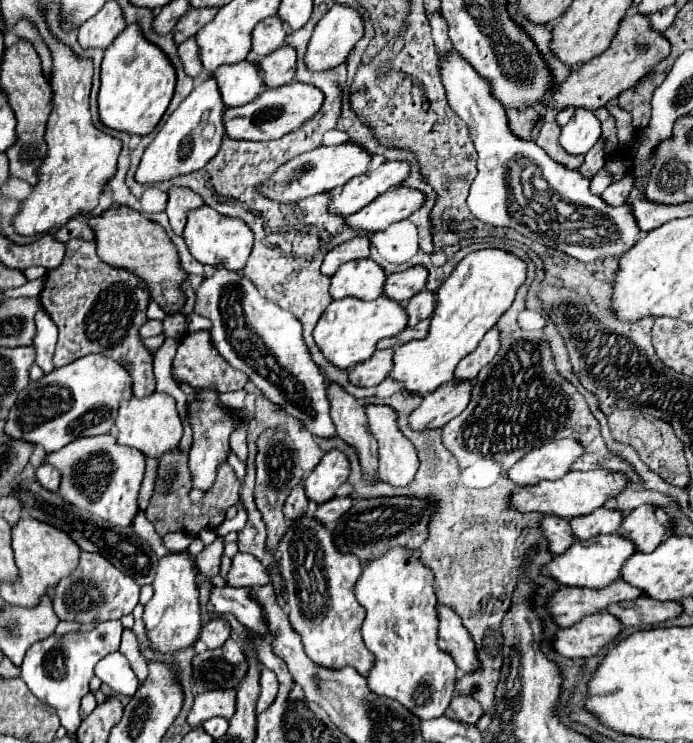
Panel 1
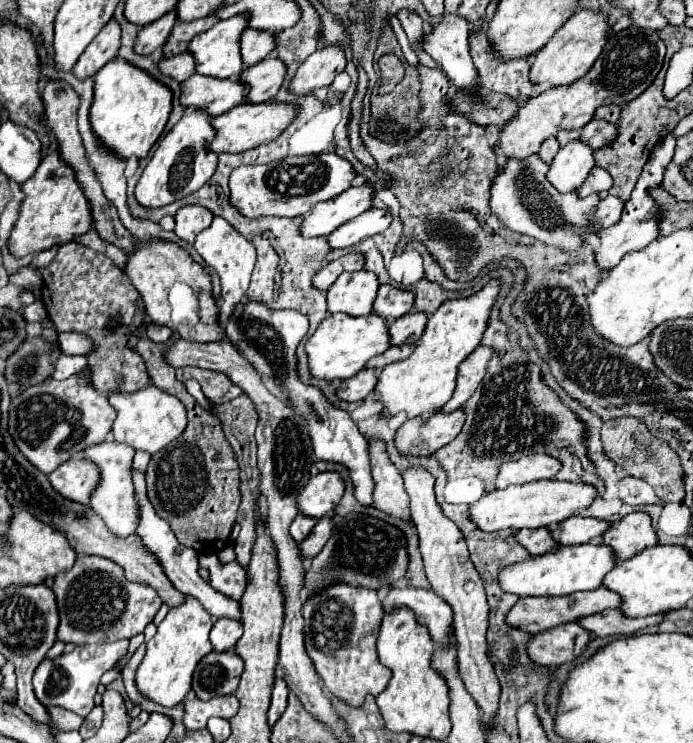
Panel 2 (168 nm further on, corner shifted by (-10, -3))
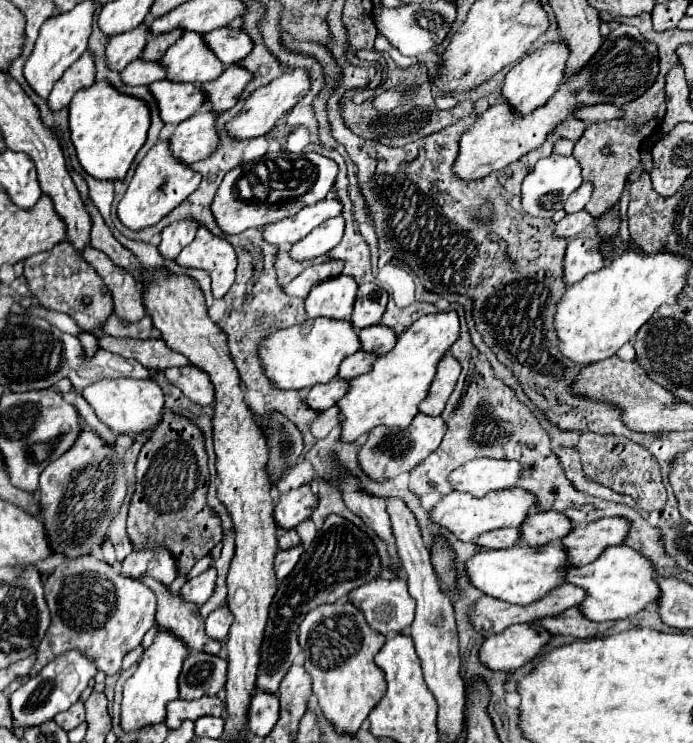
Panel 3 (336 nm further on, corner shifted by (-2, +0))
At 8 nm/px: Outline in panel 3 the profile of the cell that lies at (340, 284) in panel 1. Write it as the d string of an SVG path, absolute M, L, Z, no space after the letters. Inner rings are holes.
M339 275L315 285L305 299L307 317L329 317L329 319L349 319L351 307L355 303L357 283Z

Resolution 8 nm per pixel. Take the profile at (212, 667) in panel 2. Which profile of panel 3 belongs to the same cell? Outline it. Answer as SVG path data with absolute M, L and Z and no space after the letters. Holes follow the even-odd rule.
M189 653L189 657L183 663L181 675L179 675L179 697L181 699L199 699L203 695L217 695L227 681L227 661L215 655L207 653Z

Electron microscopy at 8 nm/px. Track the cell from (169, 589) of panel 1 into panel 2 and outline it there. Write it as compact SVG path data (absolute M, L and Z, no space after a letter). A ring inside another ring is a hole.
M185 596L181 606L169 608L167 616L157 626L157 634L147 642L147 654L135 676L139 690L163 706L179 704L191 690L191 676L197 662L213 650L209 642L211 626L211 616L193 596Z

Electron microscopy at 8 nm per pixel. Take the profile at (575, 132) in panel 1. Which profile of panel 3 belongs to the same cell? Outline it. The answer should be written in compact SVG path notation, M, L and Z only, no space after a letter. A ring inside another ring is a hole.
M549 155L533 167L531 173L523 179L521 185L521 205L523 211L527 211L531 217L543 217L551 219L559 209L563 209L567 197L583 183L579 163L575 163L575 157L561 157L561 155Z

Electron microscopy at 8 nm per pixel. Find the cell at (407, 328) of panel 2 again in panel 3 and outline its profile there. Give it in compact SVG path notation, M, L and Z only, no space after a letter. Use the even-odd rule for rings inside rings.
M371 325L371 327L365 327L363 331L359 331L359 341L361 341L361 351L385 355L395 347L397 339L389 327Z

